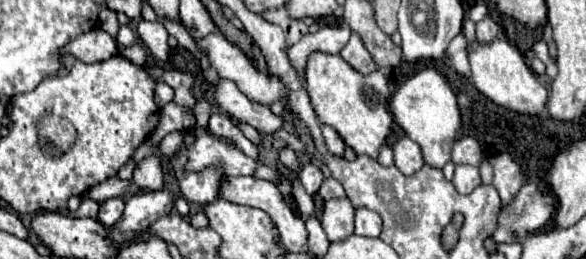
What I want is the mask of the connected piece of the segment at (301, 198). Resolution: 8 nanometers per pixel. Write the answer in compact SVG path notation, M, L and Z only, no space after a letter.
M292 172L288 178L292 178L292 192L294 192L294 200L296 200L296 208L300 212L300 216L306 220L312 212L314 212L314 202L312 202L312 196L306 194L306 190L302 188L302 184L298 182L298 174Z

